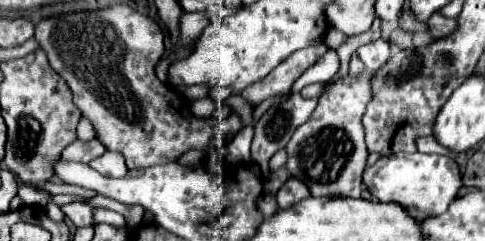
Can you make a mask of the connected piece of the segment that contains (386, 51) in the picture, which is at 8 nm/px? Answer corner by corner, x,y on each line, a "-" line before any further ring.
378,39
374,43
362,45
358,49
358,55
360,55
360,59
362,59
362,63
366,65
368,71
378,71
390,59
390,45
388,45
386,39

